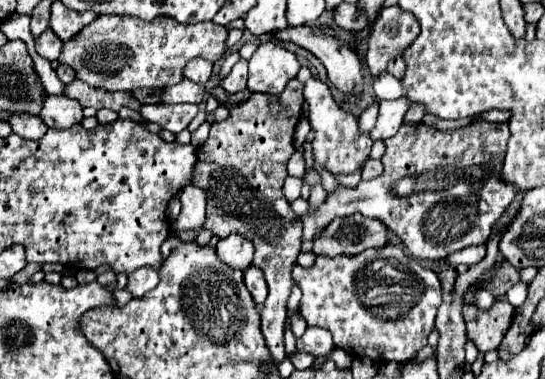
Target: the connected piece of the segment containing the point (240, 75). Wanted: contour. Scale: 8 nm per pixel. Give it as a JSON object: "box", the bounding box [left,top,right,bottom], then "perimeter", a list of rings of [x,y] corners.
{"box":[220,59,248,93],"perimeter":[[[240,59],[230,75],[222,81],[220,87],[224,87],[228,93],[238,93],[238,91],[246,91],[246,77],[248,77],[248,61],[246,59]]]}

